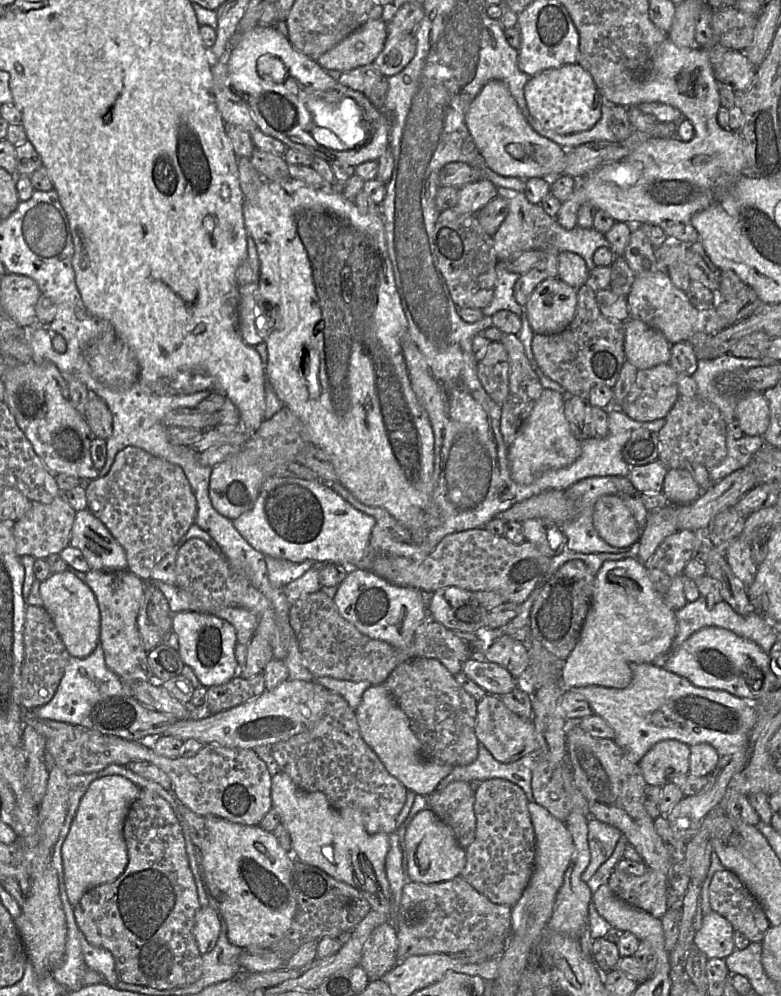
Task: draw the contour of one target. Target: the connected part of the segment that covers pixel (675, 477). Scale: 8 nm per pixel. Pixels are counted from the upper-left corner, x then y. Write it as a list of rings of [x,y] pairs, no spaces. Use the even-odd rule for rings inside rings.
[[[669,469],[663,484],[663,493],[671,504],[686,505],[695,501],[702,490],[690,472],[684,469]]]

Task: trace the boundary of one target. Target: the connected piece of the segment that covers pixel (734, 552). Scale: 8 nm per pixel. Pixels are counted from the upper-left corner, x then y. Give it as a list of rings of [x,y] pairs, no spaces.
[[[741,536],[735,538],[728,547],[726,560],[733,574],[746,588],[753,583],[757,573],[757,565],[752,558],[750,542]]]

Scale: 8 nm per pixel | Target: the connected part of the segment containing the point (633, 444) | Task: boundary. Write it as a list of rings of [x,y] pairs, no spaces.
[[[647,429],[633,431],[622,450],[625,462],[630,466],[642,466],[658,460],[658,434]]]

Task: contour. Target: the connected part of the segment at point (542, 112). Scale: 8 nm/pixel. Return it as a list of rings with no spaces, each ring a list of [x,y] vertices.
[[[578,63],[546,69],[529,78],[524,87],[529,113],[546,130],[557,134],[571,134],[591,129],[601,118],[600,90],[593,78]]]

